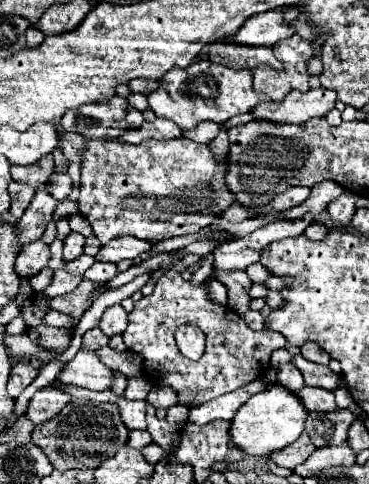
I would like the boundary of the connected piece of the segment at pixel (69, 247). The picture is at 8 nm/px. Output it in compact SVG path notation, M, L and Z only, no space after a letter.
M72 232L72 234L64 240L64 256L62 256L64 262L76 260L76 258L82 254L82 248L84 248L84 236Z

